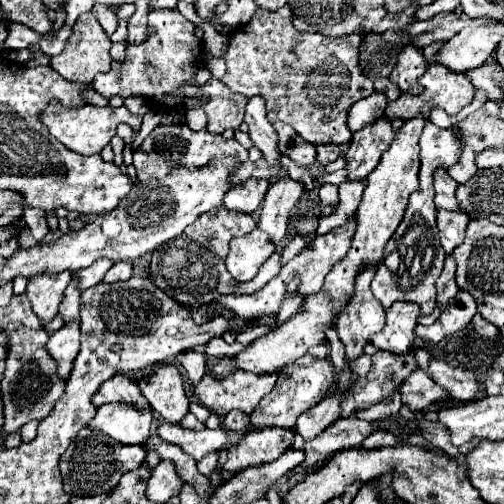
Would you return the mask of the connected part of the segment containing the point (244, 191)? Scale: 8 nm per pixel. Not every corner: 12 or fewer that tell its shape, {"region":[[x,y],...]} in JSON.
{"region":[[249,178],[225,196],[225,208],[255,214],[267,180]]}

